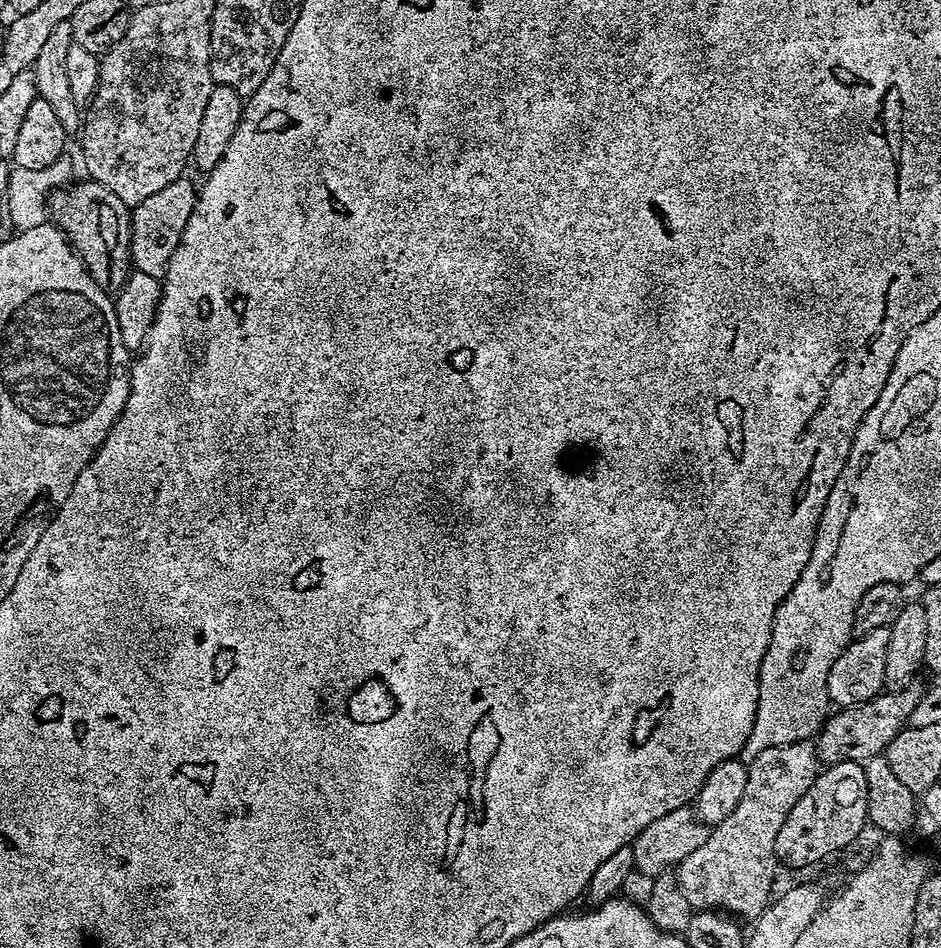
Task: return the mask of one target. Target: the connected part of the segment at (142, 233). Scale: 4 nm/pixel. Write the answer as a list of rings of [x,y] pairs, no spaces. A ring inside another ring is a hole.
[[[188,178],[174,181],[170,186],[162,186],[155,194],[150,194],[140,204],[131,209],[132,213],[132,251],[131,263],[135,271],[163,277],[168,269],[170,258],[182,238],[182,230],[186,230],[186,222],[190,222],[190,214],[196,205],[197,185],[191,184]]]

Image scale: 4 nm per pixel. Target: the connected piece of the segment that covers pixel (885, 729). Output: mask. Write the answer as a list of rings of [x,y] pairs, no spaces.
[[[915,683],[901,692],[885,690],[870,702],[833,711],[814,737],[816,757],[821,765],[837,764],[843,760],[867,762],[872,756],[882,756],[890,742],[894,742],[897,734],[907,725],[914,706],[918,706],[921,691],[921,685]]]

